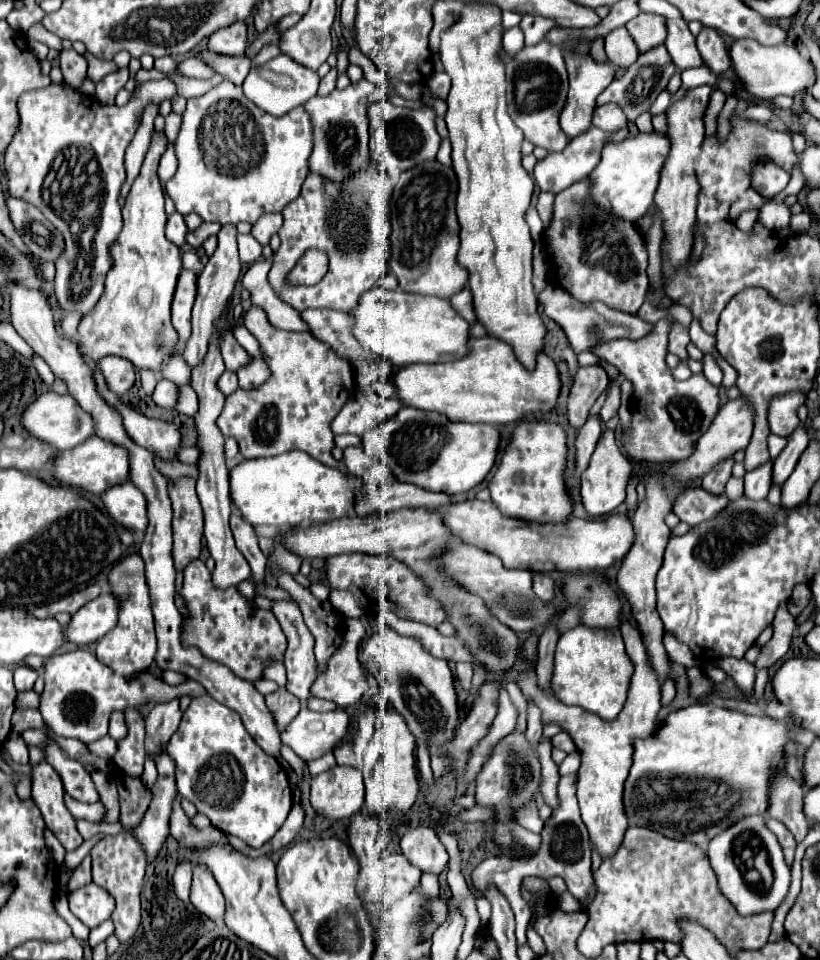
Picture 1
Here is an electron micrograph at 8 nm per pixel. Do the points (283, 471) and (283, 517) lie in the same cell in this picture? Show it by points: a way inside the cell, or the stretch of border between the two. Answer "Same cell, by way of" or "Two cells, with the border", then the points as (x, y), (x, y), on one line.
Same cell, by way of (284, 494)

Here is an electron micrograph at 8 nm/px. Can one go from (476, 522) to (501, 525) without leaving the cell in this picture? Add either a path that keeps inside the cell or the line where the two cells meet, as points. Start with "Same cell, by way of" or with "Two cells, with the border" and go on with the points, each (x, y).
Same cell, by way of (488, 527)

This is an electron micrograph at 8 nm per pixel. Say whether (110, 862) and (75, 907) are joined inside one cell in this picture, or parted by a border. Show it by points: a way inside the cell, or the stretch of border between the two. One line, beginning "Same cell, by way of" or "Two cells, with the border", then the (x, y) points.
Two cells, with the border (93, 881), (98, 886), (108, 890), (115, 898), (116, 909), (111, 915), (111, 919)

